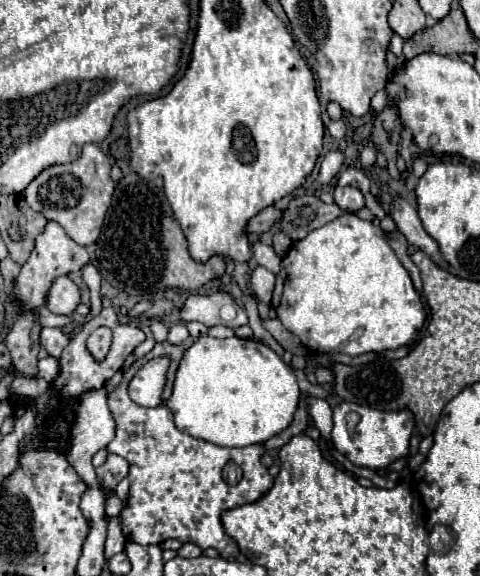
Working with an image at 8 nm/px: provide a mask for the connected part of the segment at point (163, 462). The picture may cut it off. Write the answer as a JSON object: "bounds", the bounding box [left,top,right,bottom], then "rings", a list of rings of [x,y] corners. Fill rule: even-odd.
{"bounds":[106,342,272,560],"rings":[[[168,342],[156,344],[142,360],[134,362],[132,368],[124,372],[120,386],[108,396],[108,408],[116,420],[116,438],[106,446],[106,450],[130,462],[130,498],[120,512],[122,532],[138,544],[160,544],[174,538],[180,542],[192,542],[202,550],[216,548],[224,560],[238,560],[240,550],[224,532],[220,514],[230,508],[256,502],[260,496],[264,496],[264,492],[268,492],[268,488],[272,488],[272,476],[260,462],[264,446],[250,444],[244,448],[222,448],[212,442],[192,438],[174,426],[172,412],[166,406],[144,408],[132,402],[128,396],[128,382],[132,376],[152,358],[168,356],[170,366],[162,392],[162,400],[168,400],[182,354],[184,346],[172,346]],[[228,460],[234,460],[244,470],[244,478],[236,486],[228,486],[222,480],[222,468]]]}

